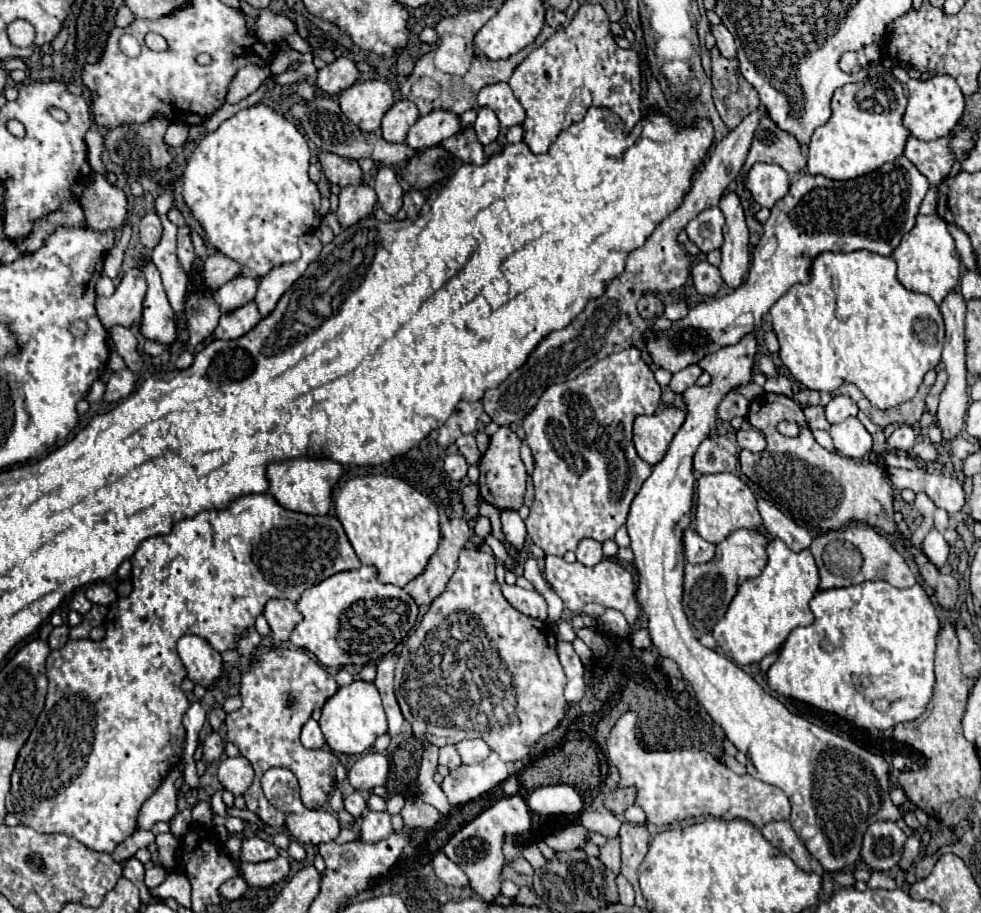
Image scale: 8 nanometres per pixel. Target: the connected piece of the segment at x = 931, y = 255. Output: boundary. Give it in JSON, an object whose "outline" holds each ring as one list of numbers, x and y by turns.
{"outline":[[919,214,915,228,903,236,899,248,893,252,893,260,897,262,897,278,899,282,913,292,921,292,933,298,935,304,941,304,949,292,953,292,961,278,961,260,955,252,955,240,947,230,947,222,933,216]]}

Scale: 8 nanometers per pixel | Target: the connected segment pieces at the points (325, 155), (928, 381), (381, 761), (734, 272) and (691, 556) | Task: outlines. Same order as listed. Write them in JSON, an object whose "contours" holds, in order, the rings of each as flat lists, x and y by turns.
{"contours":[[[321,152,319,154,319,164,323,168,323,174,331,184,339,186,349,186,349,184,359,184,361,182,361,168,355,160,335,156,331,152]],[[929,372,929,374,923,378,923,384,919,386,917,394,915,394,909,402,903,402,903,404,899,404,899,406,887,408,887,410,877,410,877,408,873,408,871,420,877,422,877,424,883,424,883,426,893,424,893,422,911,422,911,424,917,422,917,420,921,418,921,414,923,414,925,396,927,396,927,392,931,390,933,382,935,382,935,372]],[[375,752,361,756,349,770,347,780,355,790,367,792,375,786,383,786,387,782,387,774,389,774,389,760,383,754]],[[735,192,725,194,719,202,721,212,725,214,723,226,723,260,719,264,721,278,729,288,739,288,745,282,749,272,749,230,745,224,745,214]],[[687,528,683,534,683,554,687,562,707,562,715,554,715,544,703,540,695,530]]]}

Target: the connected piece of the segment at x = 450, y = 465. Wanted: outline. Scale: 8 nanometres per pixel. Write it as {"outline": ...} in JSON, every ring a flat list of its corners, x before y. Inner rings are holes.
{"outline":[[449,454,445,458,445,472,451,480,463,480,467,476,467,468,469,466,461,454]]}

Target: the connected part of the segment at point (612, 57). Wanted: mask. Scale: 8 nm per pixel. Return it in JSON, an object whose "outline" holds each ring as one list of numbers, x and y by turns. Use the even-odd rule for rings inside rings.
{"outline":[[583,4,567,28,557,30,541,48,531,52,515,68,509,86,513,88,513,94,527,112,527,118,523,122,523,140,529,144,533,154,547,152,561,130,583,120,591,104,611,108,615,114,619,114,625,124,625,130,631,130,641,118,641,60,635,50,623,50,615,44,613,34,609,30,609,18,599,4]]}

